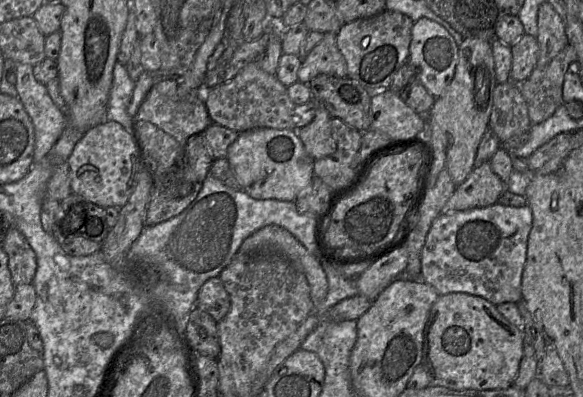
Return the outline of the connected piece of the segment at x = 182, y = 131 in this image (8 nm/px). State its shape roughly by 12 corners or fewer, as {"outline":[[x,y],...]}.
{"outline":[[176,79],[154,83],[133,119],[186,145],[212,121],[203,95],[180,98]]}

